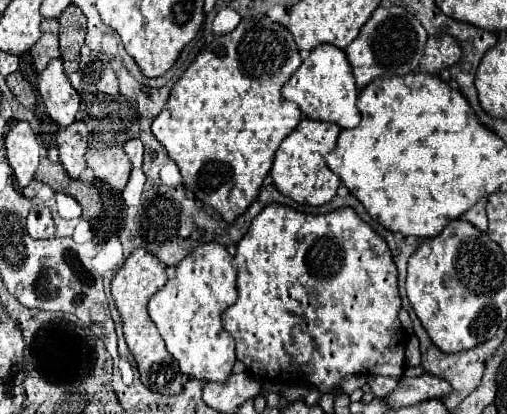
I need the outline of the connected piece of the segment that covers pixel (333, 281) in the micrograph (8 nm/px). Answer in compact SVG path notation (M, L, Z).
M269 204L253 218L247 234L237 244L233 266L237 270L239 298L233 306L229 306L223 312L223 324L225 324L225 330L237 342L237 360L241 360L247 366L249 374L255 376L257 380L267 382L267 380L301 378L301 380L315 384L323 394L327 394L327 392L339 392L341 380L349 374L381 374L381 376L389 376L397 380L403 376L407 364L405 364L405 332L399 322L401 296L397 288L397 266L387 248L387 242L367 222L363 222L353 208L345 206L329 214L303 214L289 206Z

